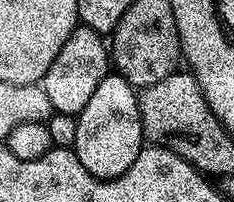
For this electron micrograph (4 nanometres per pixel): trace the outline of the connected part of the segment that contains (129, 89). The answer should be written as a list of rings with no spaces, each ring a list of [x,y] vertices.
[[[106,76],[100,87],[96,87],[92,99],[88,99],[88,107],[77,113],[76,118],[73,151],[92,176],[111,181],[113,177],[124,175],[124,171],[136,163],[136,155],[144,148],[144,138],[135,86],[120,76]]]

